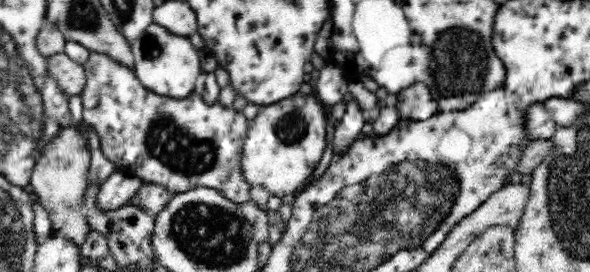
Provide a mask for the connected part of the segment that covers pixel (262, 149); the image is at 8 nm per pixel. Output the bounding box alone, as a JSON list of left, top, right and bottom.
[241,93,327,199]

